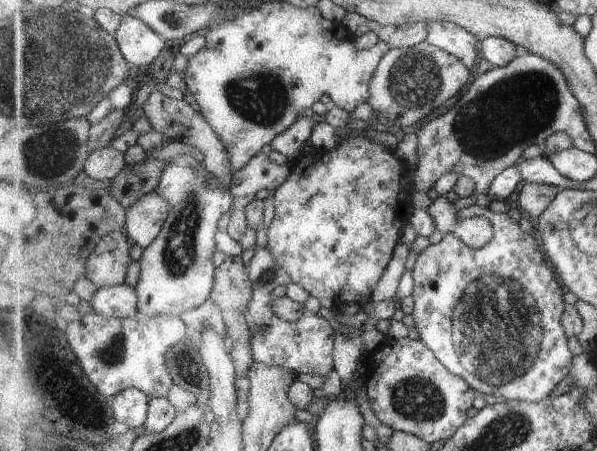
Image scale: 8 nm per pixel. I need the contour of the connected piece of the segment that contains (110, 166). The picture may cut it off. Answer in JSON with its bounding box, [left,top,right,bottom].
[83,147,126,180]

